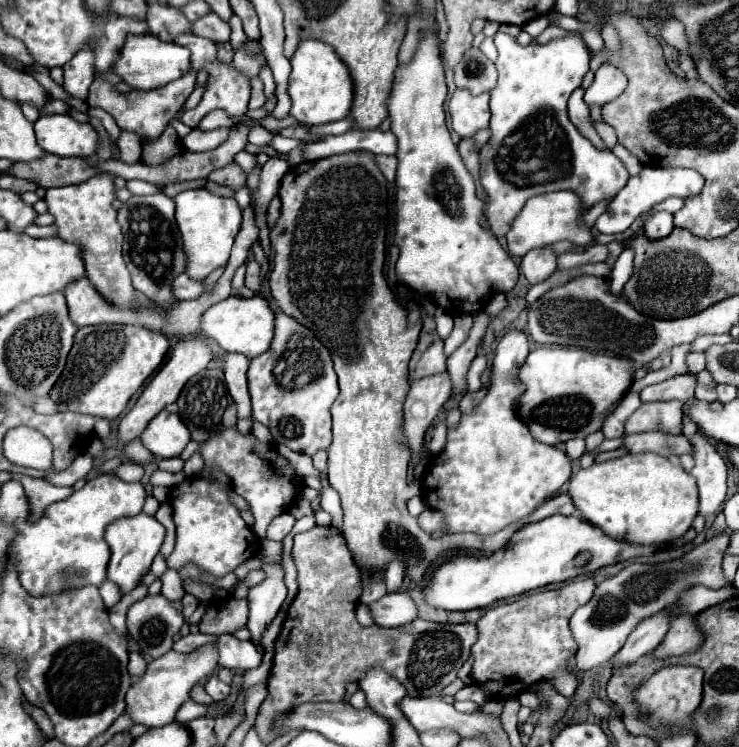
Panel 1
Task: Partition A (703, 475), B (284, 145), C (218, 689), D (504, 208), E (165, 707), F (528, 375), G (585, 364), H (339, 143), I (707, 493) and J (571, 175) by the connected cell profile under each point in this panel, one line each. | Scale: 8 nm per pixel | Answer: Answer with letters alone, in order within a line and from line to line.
A I
B
C
D J
E
F G
H

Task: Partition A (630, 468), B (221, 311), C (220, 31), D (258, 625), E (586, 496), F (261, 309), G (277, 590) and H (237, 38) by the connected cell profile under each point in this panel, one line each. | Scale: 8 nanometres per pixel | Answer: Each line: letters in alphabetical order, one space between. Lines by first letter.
A E
B F
C
D G
H

